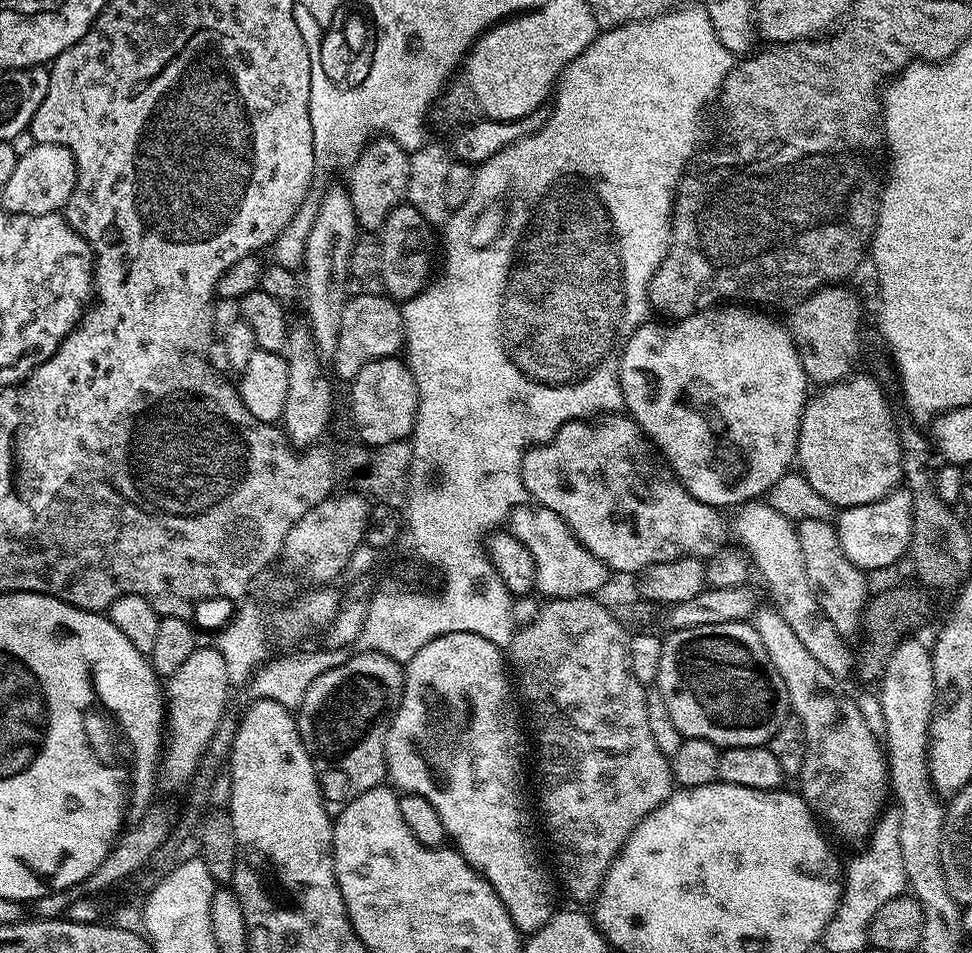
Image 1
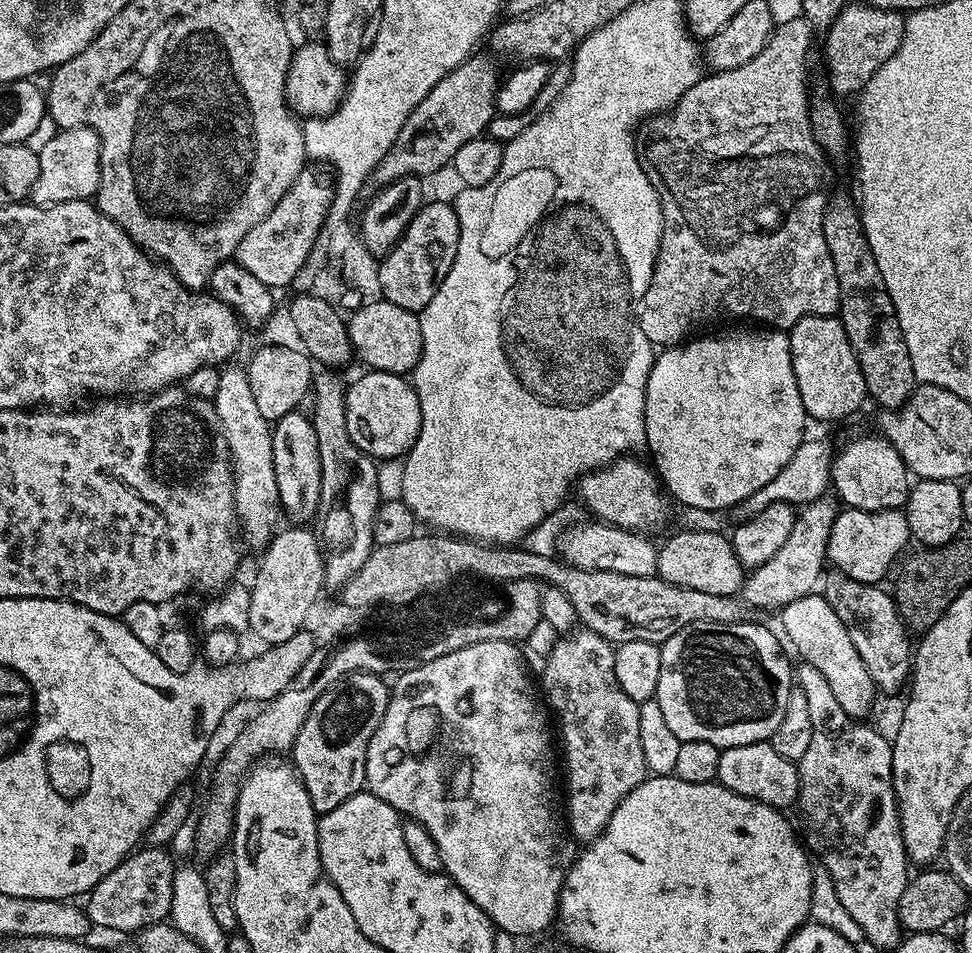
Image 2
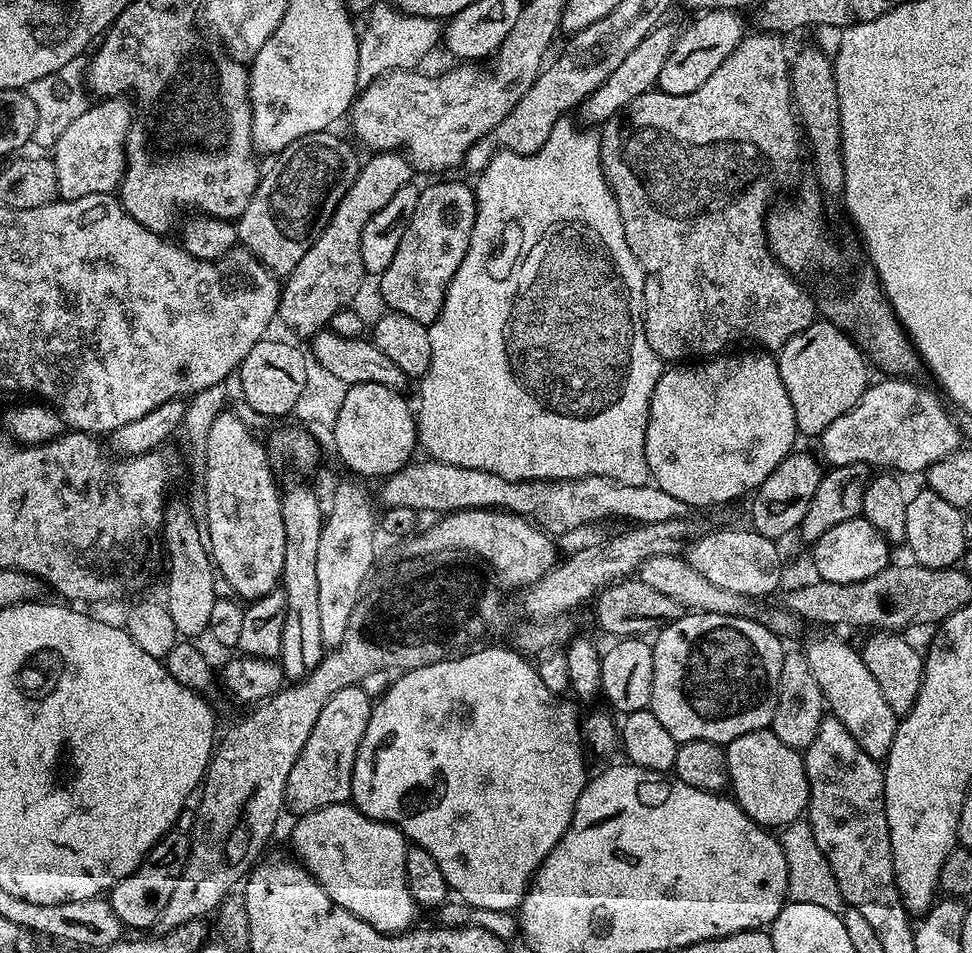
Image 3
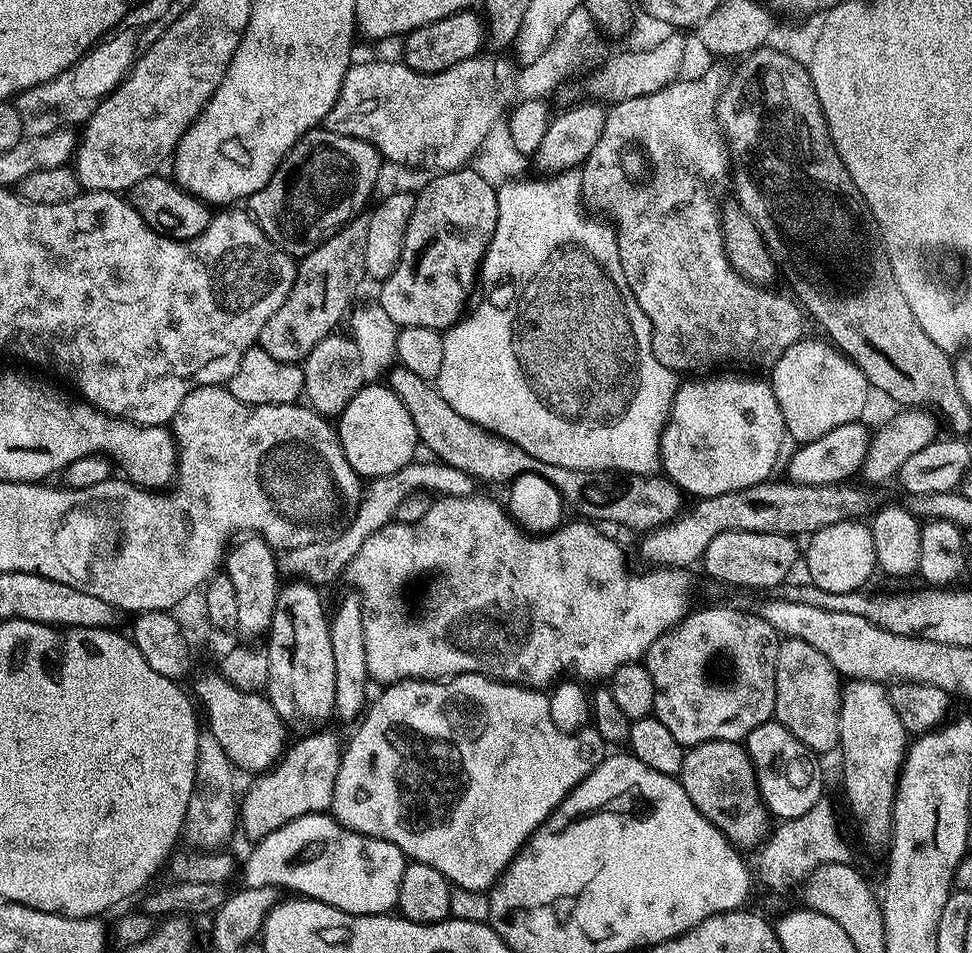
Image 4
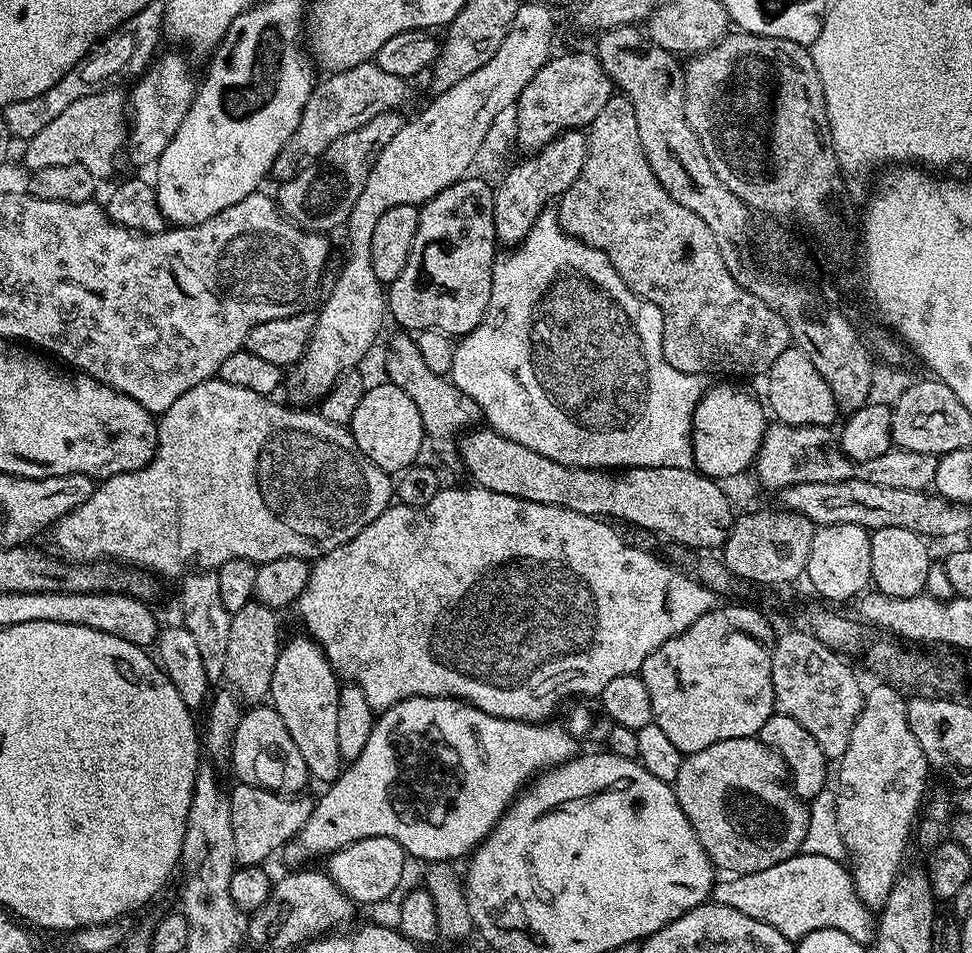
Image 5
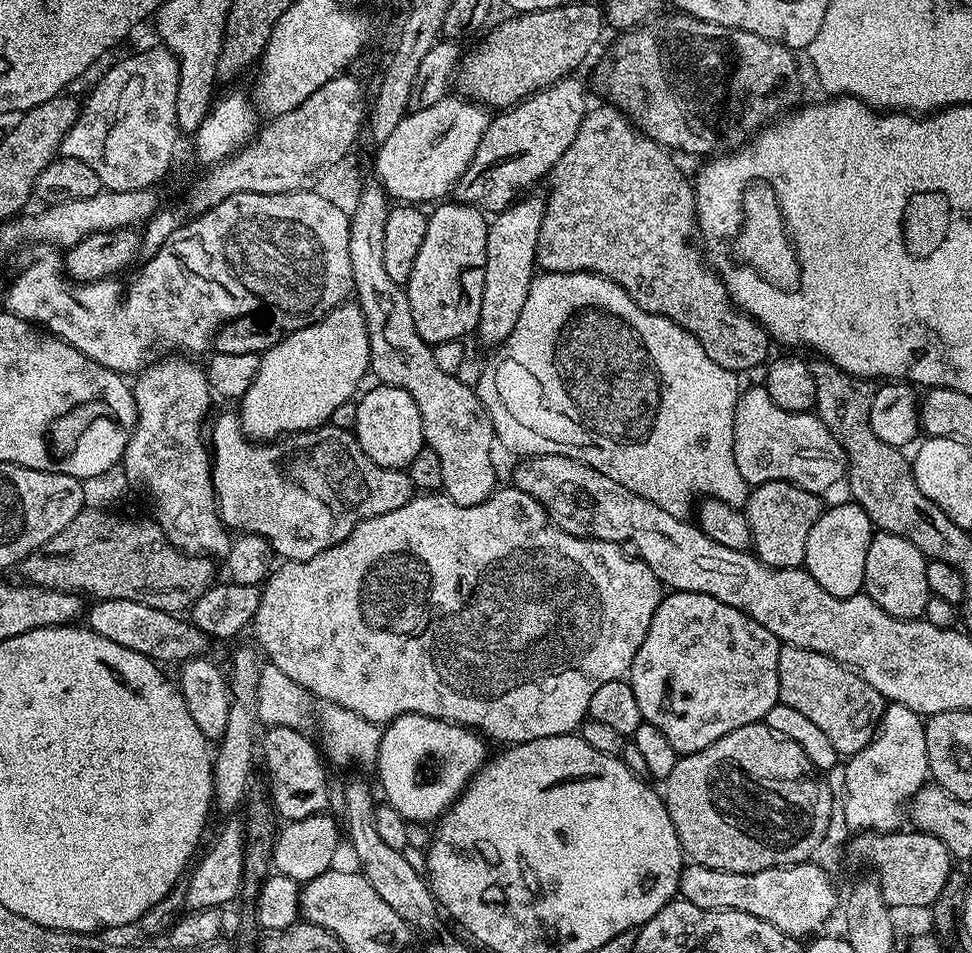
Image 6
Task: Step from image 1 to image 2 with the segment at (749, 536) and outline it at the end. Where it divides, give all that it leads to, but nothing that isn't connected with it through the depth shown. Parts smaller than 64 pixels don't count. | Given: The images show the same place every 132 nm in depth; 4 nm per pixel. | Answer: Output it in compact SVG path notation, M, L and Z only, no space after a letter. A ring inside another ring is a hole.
M809 595L779 609L778 616L786 640L788 635L793 650L801 656L799 659L803 663L813 664L826 678L842 710L857 718L867 717L873 711L878 689L866 670L866 662L862 662L858 650L854 650L854 642L850 642L850 634L846 634L846 626L842 626L830 602L826 602L823 595Z

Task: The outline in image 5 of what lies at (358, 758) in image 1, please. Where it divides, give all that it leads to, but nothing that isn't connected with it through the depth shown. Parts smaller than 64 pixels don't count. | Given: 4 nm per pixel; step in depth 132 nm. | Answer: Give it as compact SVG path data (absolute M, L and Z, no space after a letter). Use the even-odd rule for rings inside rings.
M237 783L236 789L231 789L230 799L232 802L232 825L234 826L234 850L236 859L241 865L265 863L267 856L272 856L281 851L284 845L292 837L300 832L302 826L306 824L306 818L310 818L312 813L313 797L308 794L284 795L278 792L268 792L264 788L258 788L255 784Z

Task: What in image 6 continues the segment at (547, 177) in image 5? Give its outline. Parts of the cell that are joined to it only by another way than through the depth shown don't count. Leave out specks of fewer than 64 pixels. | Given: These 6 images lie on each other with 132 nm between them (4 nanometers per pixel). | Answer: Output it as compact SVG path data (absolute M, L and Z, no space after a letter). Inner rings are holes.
M526 196L517 199L504 211L495 213L488 225L482 310L478 314L475 335L480 336L482 343L491 346L503 344L514 326L518 326L518 318L522 318L522 306L526 306L526 294L530 294L534 273L538 268L536 247L546 202L542 196Z

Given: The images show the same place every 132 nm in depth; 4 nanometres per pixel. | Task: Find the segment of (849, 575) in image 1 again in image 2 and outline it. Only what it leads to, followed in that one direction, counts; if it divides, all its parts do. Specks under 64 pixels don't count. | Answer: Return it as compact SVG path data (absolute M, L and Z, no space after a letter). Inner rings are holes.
M835 570L829 571L822 580L822 595L834 614L846 626L846 634L850 634L850 642L854 642L854 650L866 662L866 670L876 683L877 689L884 694L899 693L909 683L914 659L913 641L908 641L909 629L900 618L896 602L891 591L883 592L883 587L858 582L846 574Z

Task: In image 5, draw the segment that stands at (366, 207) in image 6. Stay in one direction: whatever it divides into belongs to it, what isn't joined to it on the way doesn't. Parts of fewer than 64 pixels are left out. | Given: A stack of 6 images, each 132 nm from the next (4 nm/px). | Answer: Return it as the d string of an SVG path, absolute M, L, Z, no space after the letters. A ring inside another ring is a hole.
M408 334L400 335L404 336L396 336L389 342L388 353L384 356L387 383L410 394L414 406L418 406L420 411L427 443L436 447L436 452L444 459L446 467L459 469L461 463L458 455L458 434L467 433L481 423L478 402L462 394L462 390L458 390L458 386L454 386L448 376L439 376L427 369L426 362L422 362L422 354L418 354L415 339Z

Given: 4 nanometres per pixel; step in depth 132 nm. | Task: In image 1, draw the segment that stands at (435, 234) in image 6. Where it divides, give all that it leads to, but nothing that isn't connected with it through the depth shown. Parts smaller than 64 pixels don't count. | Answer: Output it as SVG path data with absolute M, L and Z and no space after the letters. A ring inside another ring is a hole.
M412 204L398 205L386 218L378 233L378 263L383 291L397 302L414 298L429 287L428 275L432 272L433 225Z

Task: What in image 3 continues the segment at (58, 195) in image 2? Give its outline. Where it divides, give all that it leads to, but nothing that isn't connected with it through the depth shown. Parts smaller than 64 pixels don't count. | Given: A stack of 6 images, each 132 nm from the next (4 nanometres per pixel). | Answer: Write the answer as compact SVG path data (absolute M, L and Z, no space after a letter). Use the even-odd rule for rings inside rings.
M104 98L89 106L62 133L50 156L58 170L59 199L77 200L90 194L112 194L119 189L124 176L124 144L133 115L133 105L127 99Z

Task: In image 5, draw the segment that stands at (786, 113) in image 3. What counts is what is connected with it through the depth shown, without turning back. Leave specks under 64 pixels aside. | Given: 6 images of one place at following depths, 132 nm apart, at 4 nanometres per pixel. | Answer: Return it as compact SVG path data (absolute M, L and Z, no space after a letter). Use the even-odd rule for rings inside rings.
M613 94L587 126L586 135L588 153L582 174L578 174L574 186L558 201L560 229L586 246L602 250L629 290L662 310L665 325L670 326L671 351L673 348L678 355L685 356L682 361L685 369L713 372L716 378L763 377L770 366L774 366L778 354L792 344L790 330L762 298L754 298L750 290L738 286L730 270L726 270L726 262L722 262L710 226L706 226L698 214L686 210L686 206L678 206L678 202L662 190L658 178L654 178L654 170L650 170L650 162L646 162L646 154L642 154L634 106L630 106L623 94Z

